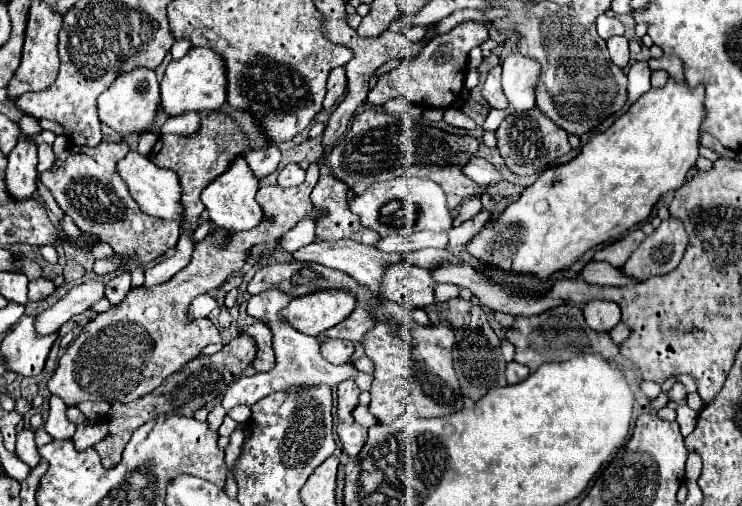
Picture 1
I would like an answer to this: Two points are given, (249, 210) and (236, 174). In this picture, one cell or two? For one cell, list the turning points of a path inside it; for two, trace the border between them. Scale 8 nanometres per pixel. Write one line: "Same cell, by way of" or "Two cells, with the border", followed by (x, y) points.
Same cell, by way of (241, 208), (239, 194)

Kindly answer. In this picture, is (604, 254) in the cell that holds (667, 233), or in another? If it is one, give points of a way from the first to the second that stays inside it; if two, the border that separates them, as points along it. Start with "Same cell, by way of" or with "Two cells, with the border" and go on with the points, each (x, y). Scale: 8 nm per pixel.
Two cells, with the border (622, 268), (625, 266), (625, 263), (629, 260), (629, 257), (631, 257), (631, 255), (641, 246), (641, 243), (646, 239), (646, 236)

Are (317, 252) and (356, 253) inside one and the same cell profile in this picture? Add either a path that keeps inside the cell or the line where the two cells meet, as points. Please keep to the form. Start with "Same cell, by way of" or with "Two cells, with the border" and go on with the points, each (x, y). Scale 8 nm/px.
Same cell, by way of (337, 253)

